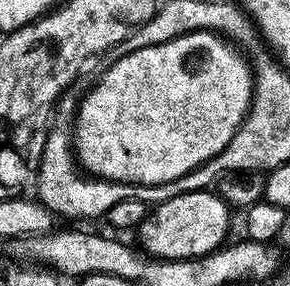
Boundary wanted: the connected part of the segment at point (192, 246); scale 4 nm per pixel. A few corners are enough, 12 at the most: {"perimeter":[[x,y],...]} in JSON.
{"perimeter":[[213,190],[165,199],[138,224],[156,259],[195,259],[227,242]]}

